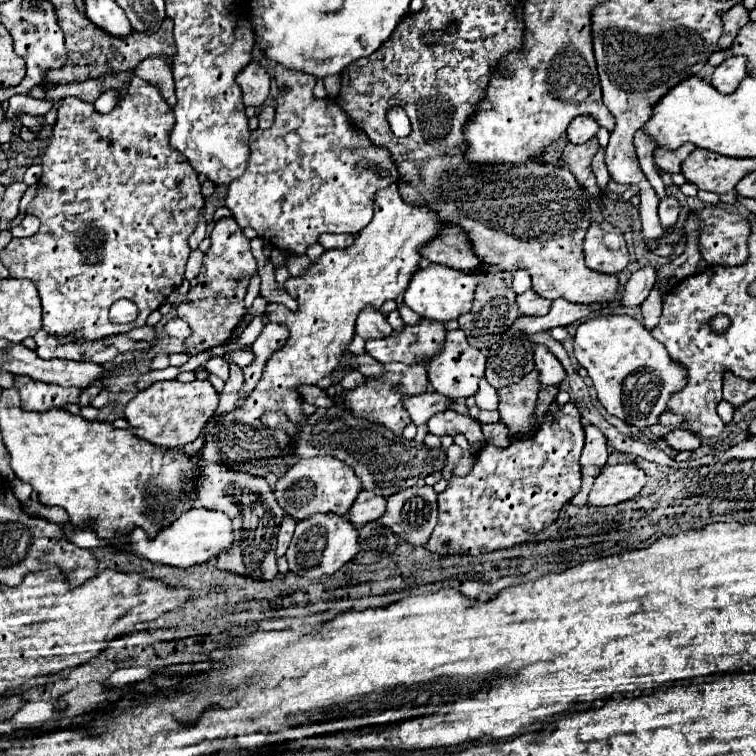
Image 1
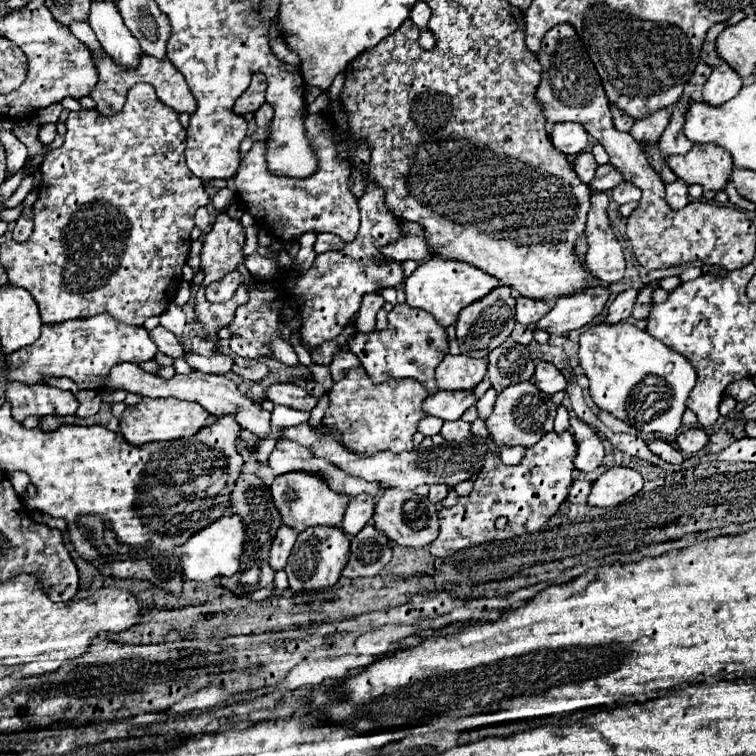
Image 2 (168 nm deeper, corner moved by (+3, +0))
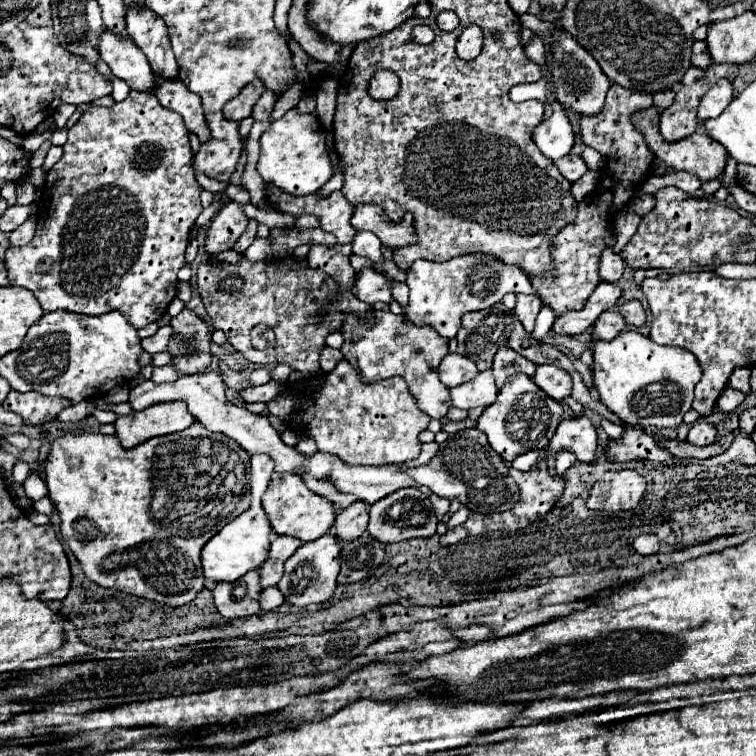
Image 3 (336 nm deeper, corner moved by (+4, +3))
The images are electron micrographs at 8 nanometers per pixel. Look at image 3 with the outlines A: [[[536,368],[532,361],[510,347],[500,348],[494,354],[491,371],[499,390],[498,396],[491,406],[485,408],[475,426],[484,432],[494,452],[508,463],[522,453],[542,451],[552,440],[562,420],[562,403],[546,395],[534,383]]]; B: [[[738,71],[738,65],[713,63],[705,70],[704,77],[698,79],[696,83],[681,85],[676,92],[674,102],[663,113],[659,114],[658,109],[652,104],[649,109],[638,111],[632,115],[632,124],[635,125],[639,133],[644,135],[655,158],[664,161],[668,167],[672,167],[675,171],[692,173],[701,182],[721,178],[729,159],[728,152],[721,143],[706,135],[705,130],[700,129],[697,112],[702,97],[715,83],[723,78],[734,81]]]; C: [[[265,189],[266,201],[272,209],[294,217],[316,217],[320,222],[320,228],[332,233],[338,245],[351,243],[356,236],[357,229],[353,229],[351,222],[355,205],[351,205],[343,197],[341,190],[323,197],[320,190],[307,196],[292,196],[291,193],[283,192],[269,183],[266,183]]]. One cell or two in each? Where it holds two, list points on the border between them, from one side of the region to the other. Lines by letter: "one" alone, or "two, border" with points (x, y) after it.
A: two, border (532, 378), (525, 373), (517, 373), (498, 389)
B: two, border (660, 114), (658, 118), (659, 134), (669, 142), (684, 138), (699, 129)
C: one

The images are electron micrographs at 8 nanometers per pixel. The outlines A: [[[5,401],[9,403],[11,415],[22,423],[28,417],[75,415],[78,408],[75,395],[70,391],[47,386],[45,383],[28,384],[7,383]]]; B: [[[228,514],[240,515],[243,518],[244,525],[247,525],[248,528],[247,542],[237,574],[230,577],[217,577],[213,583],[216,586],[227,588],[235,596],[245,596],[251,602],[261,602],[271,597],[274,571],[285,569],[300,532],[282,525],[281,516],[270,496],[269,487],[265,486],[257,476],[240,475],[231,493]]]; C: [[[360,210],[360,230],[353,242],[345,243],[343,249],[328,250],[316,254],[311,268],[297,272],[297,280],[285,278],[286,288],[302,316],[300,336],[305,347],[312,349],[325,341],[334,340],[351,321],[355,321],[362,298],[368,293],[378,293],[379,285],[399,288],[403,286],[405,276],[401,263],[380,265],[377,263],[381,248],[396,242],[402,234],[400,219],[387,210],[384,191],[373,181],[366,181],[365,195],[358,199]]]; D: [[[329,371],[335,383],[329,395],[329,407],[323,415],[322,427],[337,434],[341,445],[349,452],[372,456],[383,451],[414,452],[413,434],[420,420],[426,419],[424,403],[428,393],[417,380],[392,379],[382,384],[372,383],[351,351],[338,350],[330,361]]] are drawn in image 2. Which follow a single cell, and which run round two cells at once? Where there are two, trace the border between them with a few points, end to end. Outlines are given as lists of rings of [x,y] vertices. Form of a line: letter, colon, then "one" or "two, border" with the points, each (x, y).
A: one
B: two, border (282, 525), (274, 533), (268, 549), (268, 564), (274, 570)
C: one
D: two, border (359, 365), (353, 367), (343, 377), (334, 382)

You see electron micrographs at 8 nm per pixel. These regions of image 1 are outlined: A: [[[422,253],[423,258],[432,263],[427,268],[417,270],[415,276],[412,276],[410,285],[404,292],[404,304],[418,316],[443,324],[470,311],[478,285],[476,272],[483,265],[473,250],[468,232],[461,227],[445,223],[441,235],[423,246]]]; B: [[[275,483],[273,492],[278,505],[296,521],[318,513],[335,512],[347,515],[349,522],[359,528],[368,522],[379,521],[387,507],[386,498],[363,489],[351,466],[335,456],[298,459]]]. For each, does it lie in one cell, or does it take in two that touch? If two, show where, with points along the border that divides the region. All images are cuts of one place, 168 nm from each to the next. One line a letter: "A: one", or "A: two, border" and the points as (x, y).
A: two, border (432, 263), (439, 263), (462, 271), (475, 272)
B: two, border (362, 488), (346, 512), (347, 514)

